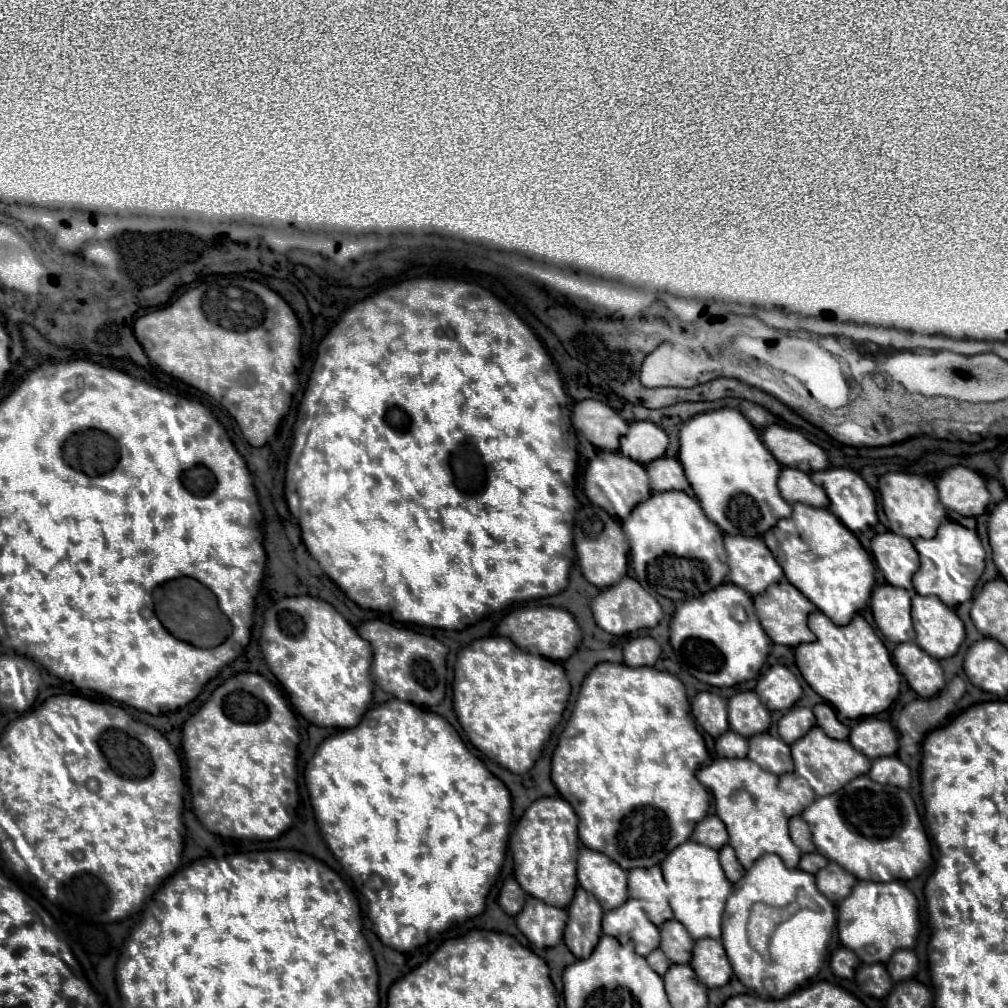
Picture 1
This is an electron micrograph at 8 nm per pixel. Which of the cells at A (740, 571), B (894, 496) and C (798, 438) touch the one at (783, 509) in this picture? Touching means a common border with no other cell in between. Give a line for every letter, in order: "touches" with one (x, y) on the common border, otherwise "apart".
A: touches (743, 536)
B: apart
C: touches (769, 450)

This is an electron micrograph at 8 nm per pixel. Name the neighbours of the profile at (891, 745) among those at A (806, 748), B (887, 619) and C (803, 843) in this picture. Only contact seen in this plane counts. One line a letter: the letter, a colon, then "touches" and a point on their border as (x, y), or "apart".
A: touches (858, 749)
B: apart
C: apart

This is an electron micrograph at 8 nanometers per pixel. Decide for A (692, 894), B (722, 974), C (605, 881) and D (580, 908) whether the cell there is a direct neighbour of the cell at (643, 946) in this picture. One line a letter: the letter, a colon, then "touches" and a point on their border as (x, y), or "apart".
A: apart
B: apart
C: touches (618, 905)
D: touches (601, 922)

